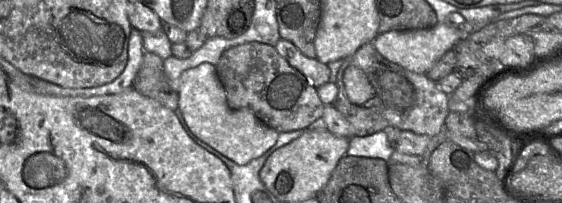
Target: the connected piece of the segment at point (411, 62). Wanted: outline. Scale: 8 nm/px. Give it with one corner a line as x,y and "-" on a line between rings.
438,23
434,27
412,31
389,31
378,34
373,40
376,50
387,60
418,73
427,74
433,65
462,40
459,29

